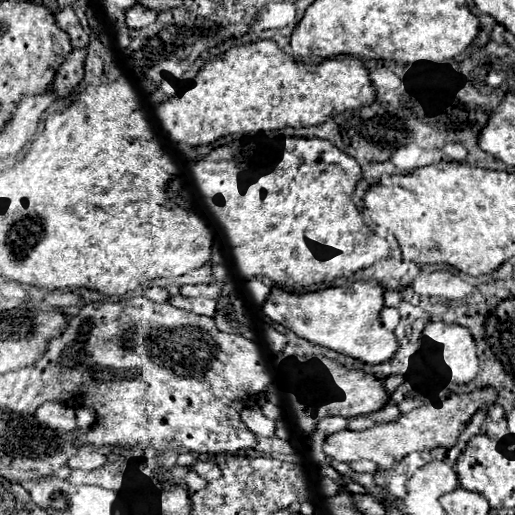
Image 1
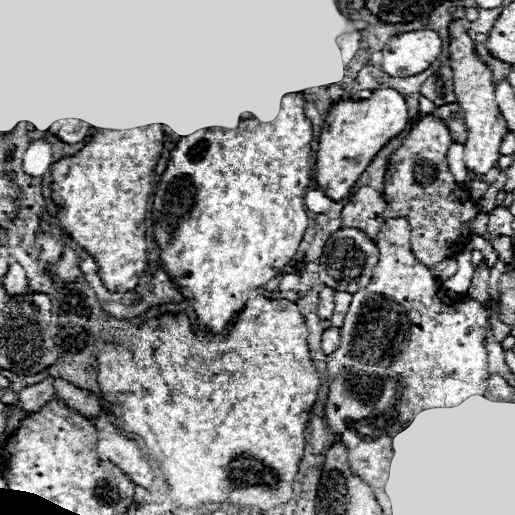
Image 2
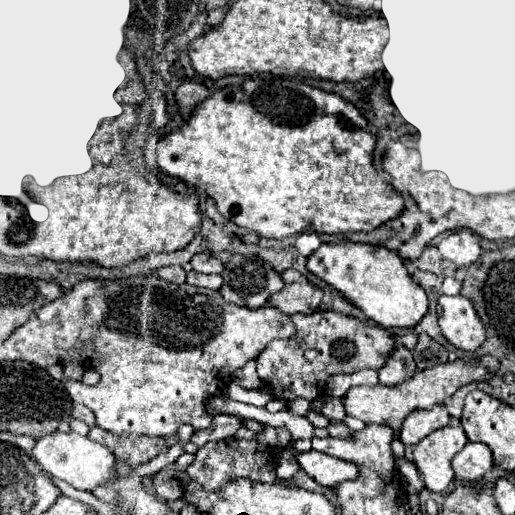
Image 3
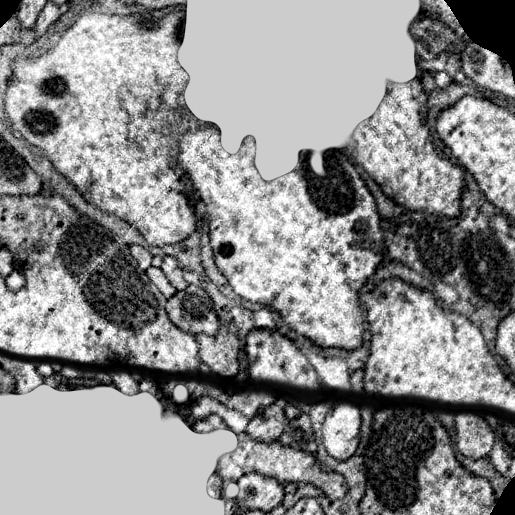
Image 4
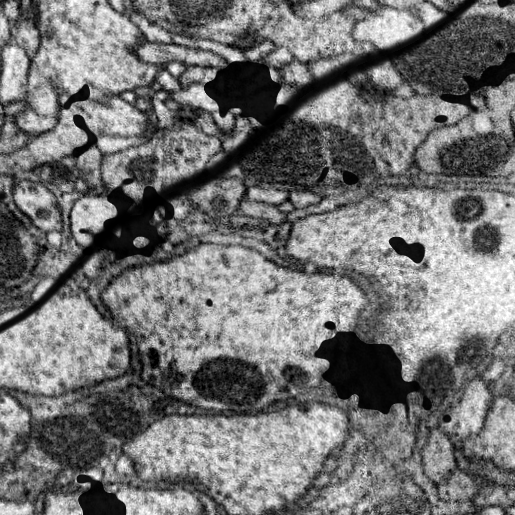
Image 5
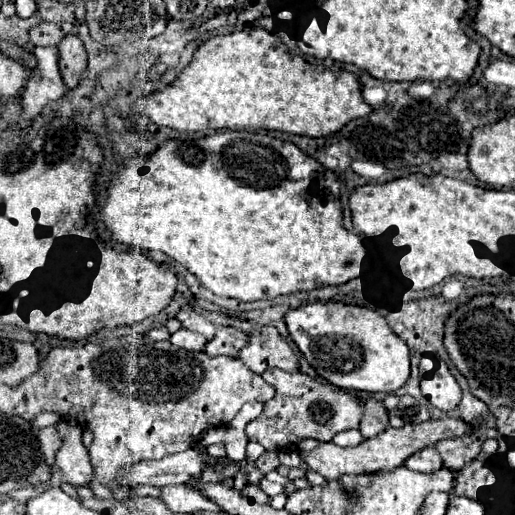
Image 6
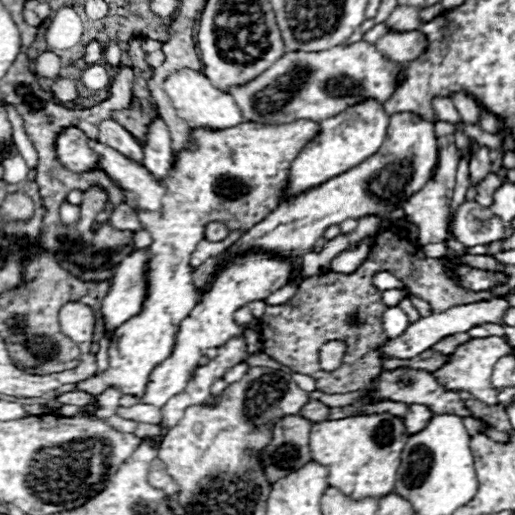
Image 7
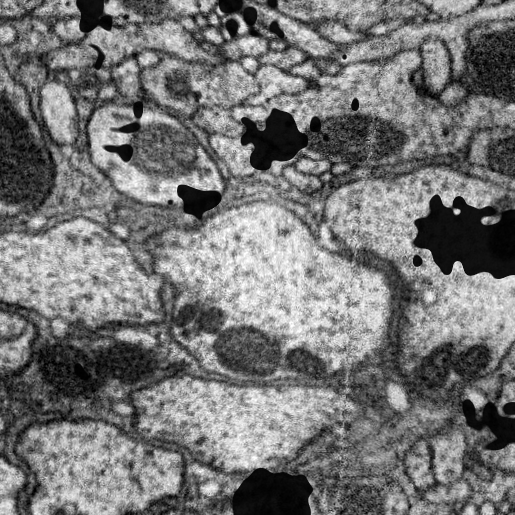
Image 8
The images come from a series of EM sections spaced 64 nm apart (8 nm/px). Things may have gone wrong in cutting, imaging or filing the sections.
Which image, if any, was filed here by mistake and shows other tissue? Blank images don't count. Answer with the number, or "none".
7

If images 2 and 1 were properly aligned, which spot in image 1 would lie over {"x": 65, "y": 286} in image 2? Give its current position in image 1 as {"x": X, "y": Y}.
{"x": 140, "y": 64}

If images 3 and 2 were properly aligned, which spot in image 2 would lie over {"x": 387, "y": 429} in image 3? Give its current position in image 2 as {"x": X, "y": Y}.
{"x": 510, "y": 139}

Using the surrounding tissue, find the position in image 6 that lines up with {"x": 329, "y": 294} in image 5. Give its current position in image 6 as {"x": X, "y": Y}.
{"x": 145, "y": 222}

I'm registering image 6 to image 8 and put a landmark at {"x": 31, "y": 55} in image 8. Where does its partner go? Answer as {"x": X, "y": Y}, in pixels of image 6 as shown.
{"x": 466, "y": 430}

